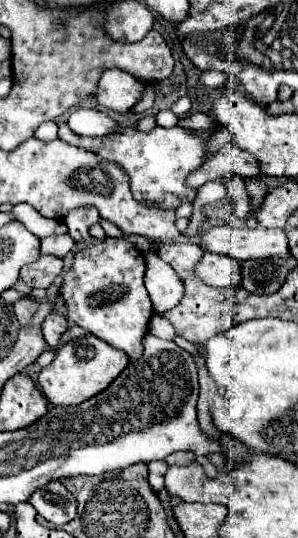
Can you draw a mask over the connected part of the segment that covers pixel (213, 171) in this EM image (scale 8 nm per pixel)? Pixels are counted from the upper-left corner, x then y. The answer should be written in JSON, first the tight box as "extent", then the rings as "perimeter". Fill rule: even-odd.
{"extent":[187,143,259,187],"perimeter":[[[229,143],[225,149],[211,155],[205,167],[195,171],[187,179],[187,183],[193,187],[201,187],[207,181],[223,177],[227,173],[239,173],[243,177],[249,177],[249,175],[259,175],[259,167],[255,167],[255,159],[251,159],[251,155],[247,155],[245,151],[239,151],[239,147]]]}

